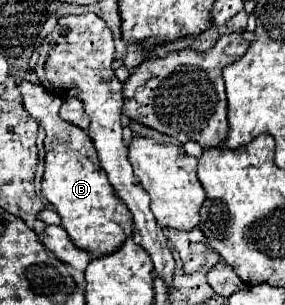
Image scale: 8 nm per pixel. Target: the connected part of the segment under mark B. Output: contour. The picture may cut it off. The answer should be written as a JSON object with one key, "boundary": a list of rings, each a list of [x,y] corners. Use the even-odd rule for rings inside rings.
{"boundary":[[[22,80],[18,84],[24,108],[38,120],[46,132],[46,168],[42,178],[42,196],[60,214],[62,228],[68,232],[74,246],[90,252],[94,258],[118,250],[122,242],[132,234],[132,214],[126,204],[118,198],[116,190],[110,186],[106,172],[102,170],[94,144],[86,132],[78,126],[64,122],[58,114],[62,100],[48,94],[42,86]]]}

